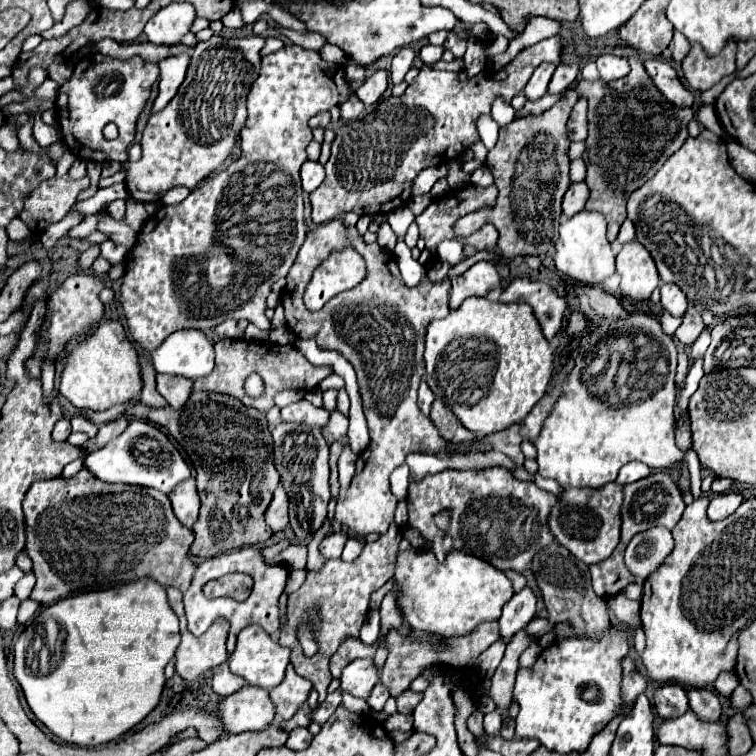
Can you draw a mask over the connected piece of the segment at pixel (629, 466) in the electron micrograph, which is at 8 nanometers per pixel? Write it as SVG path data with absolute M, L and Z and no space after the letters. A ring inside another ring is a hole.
M630 461L630 463L626 463L622 469L620 469L620 475L618 475L618 483L620 485L626 485L626 483L634 483L634 481L638 481L638 479L644 479L646 475L650 475L652 471L650 471L650 467L648 465L644 465L644 463L640 463L640 461Z

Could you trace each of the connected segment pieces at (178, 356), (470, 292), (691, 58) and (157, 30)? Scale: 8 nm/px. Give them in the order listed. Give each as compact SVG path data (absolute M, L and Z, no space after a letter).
M182 329L168 335L152 355L156 373L198 379L214 369L214 347L198 329Z
M478 261L466 273L450 279L450 299L448 307L458 309L466 297L484 297L490 287L500 283L498 269L490 261Z
M730 39L726 47L718 55L706 55L702 47L692 45L690 53L682 61L684 77L688 79L690 87L710 89L714 87L722 77L734 73L736 69L736 39Z
M170 3L148 19L144 33L154 45L176 45L190 31L194 19L196 13L190 3Z

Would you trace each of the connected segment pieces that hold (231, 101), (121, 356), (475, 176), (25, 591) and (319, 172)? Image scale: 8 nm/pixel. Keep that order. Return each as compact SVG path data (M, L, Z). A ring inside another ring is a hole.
M212 37L204 43L198 43L192 51L190 67L186 81L180 85L174 99L158 113L154 113L144 129L140 147L142 147L142 159L138 163L119 163L113 160L102 164L101 177L107 178L116 171L126 173L126 187L130 191L132 199L138 199L140 203L158 201L166 191L172 187L188 187L194 189L204 177L208 177L212 171L216 171L226 157L232 153L232 147L238 139L238 133L246 121L246 95L250 91L250 85L258 77L260 67L260 49L264 45L264 39L260 37L246 37L246 39L222 39Z
M102 321L84 341L80 341L64 357L64 369L60 373L58 391L64 395L76 409L106 411L112 405L128 403L138 397L142 389L138 353L126 337L126 331L120 321Z
M486 165L474 170L470 176L471 183L482 187L488 187L494 183L491 171Z
M32 571L26 573L26 575L14 585L14 593L16 593L18 599L28 599L30 593L32 593L32 589L34 589L34 573L32 573Z
M304 161L300 169L302 187L306 193L312 193L324 181L324 167L318 161Z

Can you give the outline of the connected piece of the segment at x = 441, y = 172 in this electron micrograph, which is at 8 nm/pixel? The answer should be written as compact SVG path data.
M436 165L436 167L428 167L428 169L424 169L420 175L418 175L418 179L416 179L416 183L414 183L414 195L424 195L424 193L428 193L430 189L432 189L432 185L438 181L438 179L442 179L442 177L446 177L448 175L448 165Z

